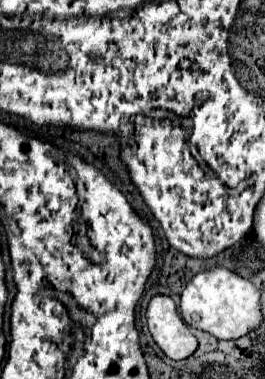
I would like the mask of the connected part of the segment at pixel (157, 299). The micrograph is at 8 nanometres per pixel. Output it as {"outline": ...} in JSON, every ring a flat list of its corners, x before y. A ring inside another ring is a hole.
{"outline":[[152,296,146,310,146,320,154,342,168,358,184,360,198,348,198,340,178,316,176,304,170,296]]}

